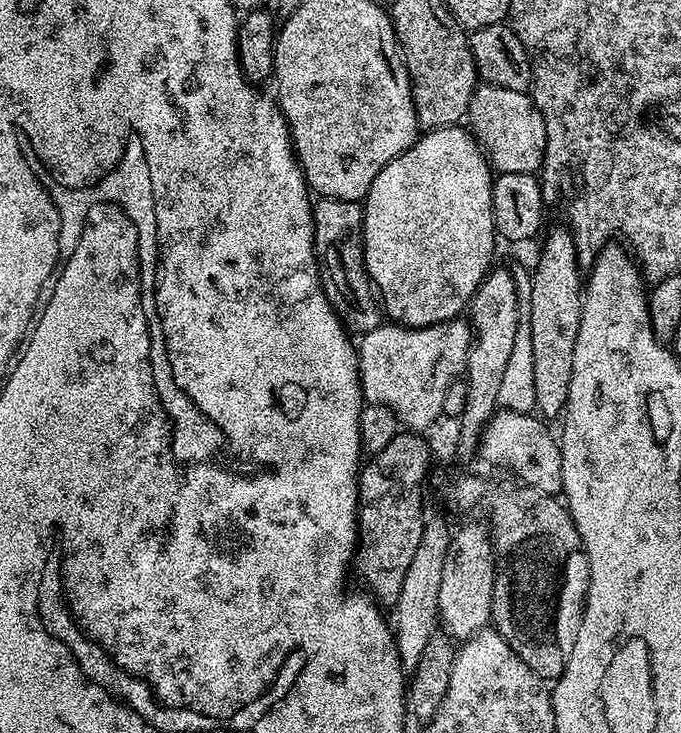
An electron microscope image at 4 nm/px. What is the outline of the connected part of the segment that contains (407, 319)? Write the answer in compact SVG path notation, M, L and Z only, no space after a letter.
M453 126L451 128L434 128L425 131L417 139L410 150L406 150L394 162L381 170L378 178L370 186L368 195L362 201L364 209L364 271L368 273L372 283L382 301L382 312L389 321L399 322L409 328L425 328L431 324L441 324L447 320L457 319L460 312L469 307L472 295L476 293L480 283L490 271L493 263L492 251L496 248L498 233L496 223L492 217L492 181L494 179L493 169L490 167L487 155L478 143L471 131L464 126Z

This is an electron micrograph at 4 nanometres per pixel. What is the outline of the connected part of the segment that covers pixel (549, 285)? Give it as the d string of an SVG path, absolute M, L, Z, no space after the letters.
M567 227L552 228L544 245L540 248L540 257L536 260L536 269L531 269L532 289L526 301L526 319L530 324L531 345L534 354L534 387L536 398L535 411L541 417L559 417L568 401L570 374L574 374L574 342L578 342L578 326L582 322L582 306L584 294L582 291L582 265L576 257L576 243Z

